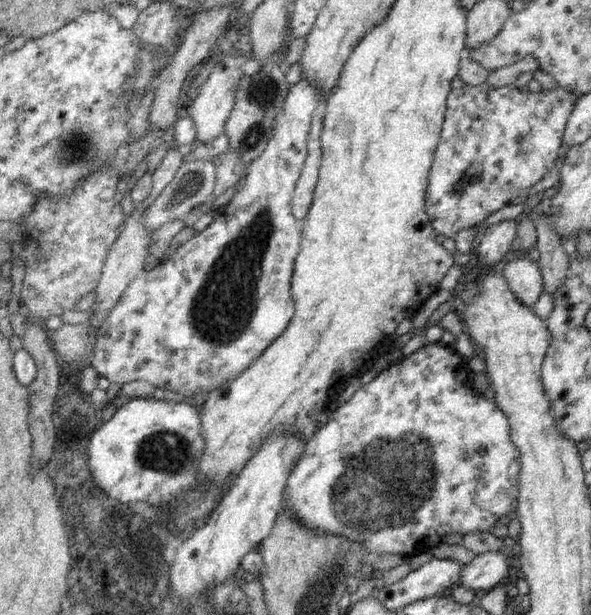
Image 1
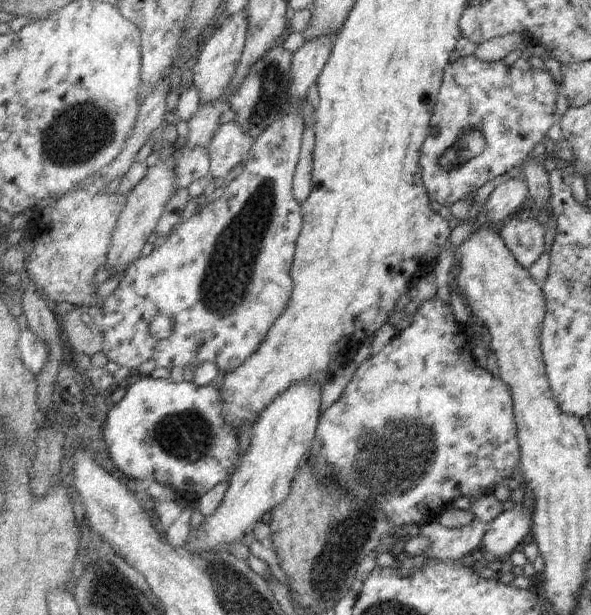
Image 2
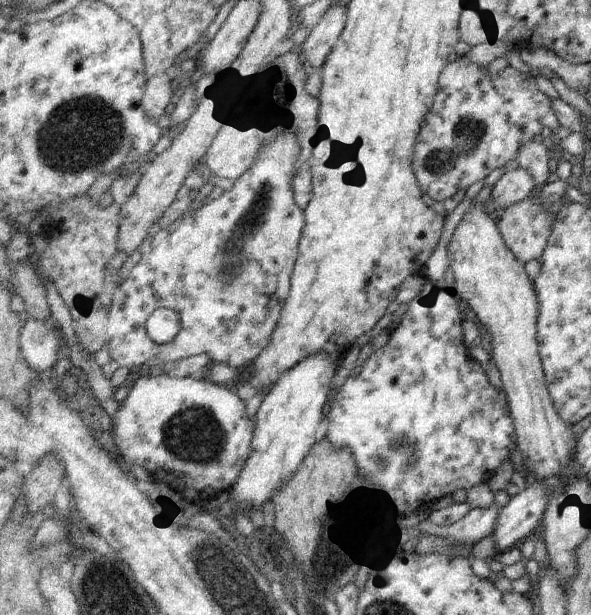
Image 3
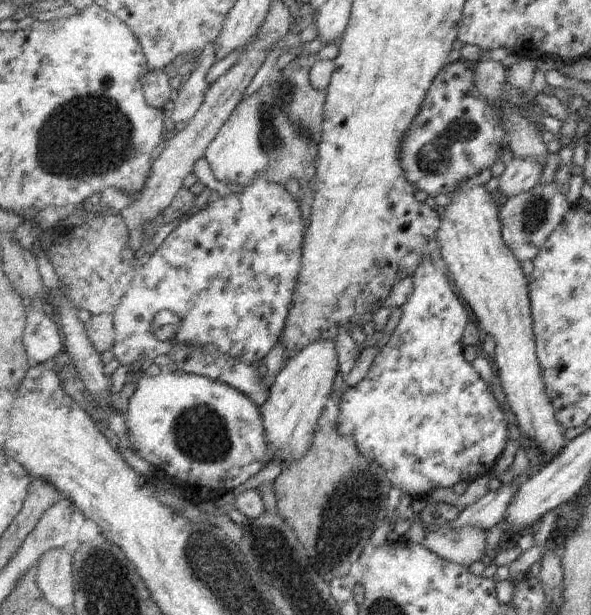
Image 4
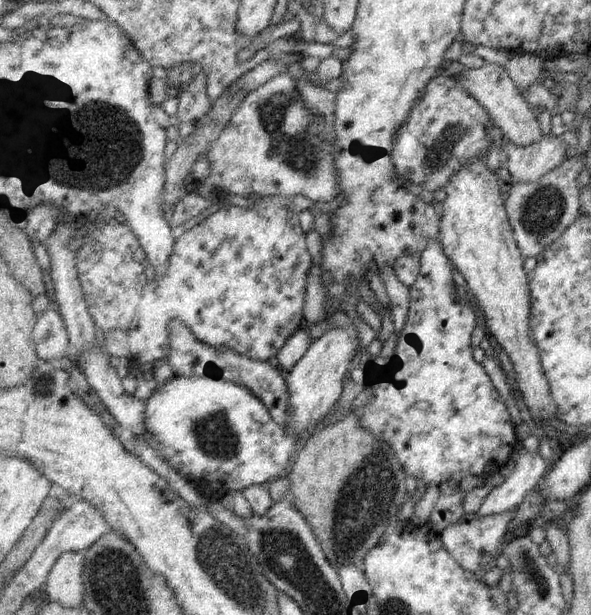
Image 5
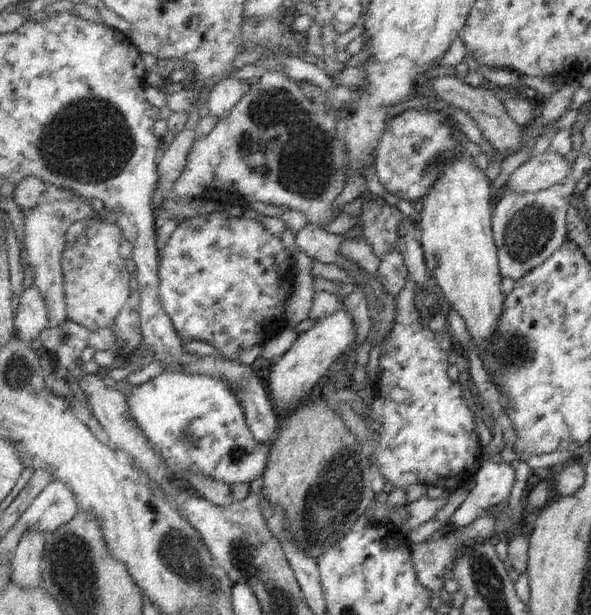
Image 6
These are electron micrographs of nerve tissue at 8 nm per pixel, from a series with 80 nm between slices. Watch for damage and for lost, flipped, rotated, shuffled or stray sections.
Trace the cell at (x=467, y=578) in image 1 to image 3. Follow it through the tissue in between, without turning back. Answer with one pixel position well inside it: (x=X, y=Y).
(x=521, y=516)

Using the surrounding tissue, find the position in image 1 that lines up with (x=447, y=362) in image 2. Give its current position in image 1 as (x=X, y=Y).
(x=441, y=389)

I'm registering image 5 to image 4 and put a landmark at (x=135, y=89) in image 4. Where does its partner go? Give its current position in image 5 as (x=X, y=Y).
(x=138, y=95)

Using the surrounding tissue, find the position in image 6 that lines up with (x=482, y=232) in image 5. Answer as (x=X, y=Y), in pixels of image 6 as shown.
(x=465, y=250)

